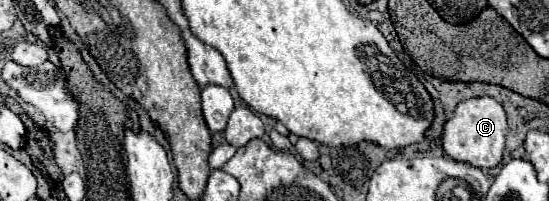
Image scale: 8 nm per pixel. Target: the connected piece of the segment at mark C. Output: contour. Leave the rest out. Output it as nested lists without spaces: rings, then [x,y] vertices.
[[[492,97],[466,99],[454,109],[454,115],[446,121],[442,147],[444,153],[456,161],[464,161],[480,169],[490,169],[502,161],[506,131],[506,111],[498,101],[494,101]]]

